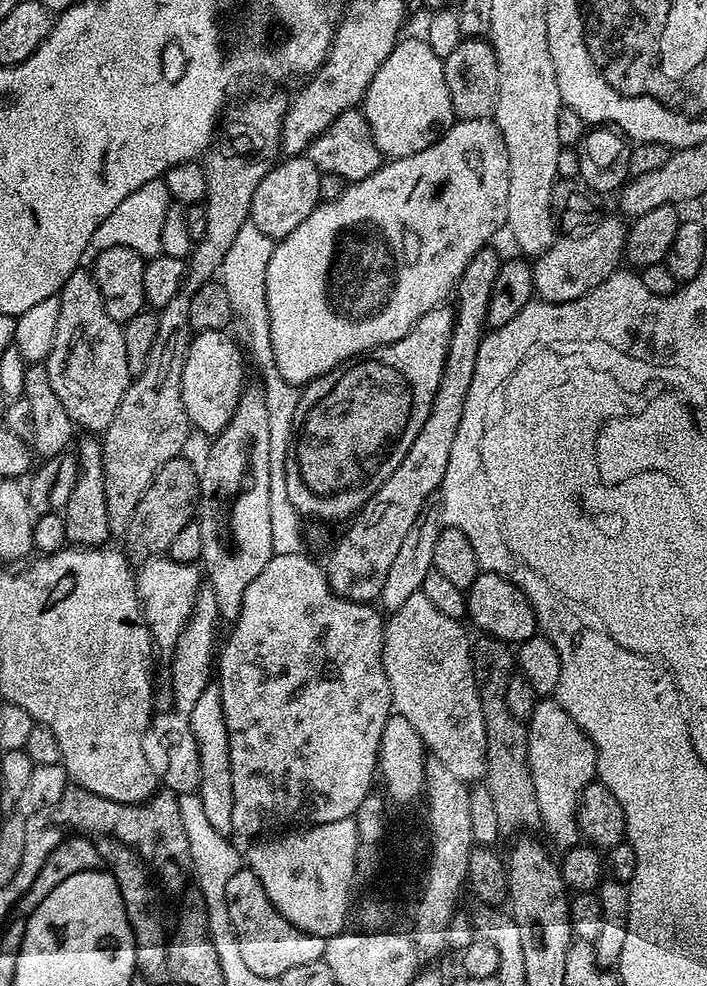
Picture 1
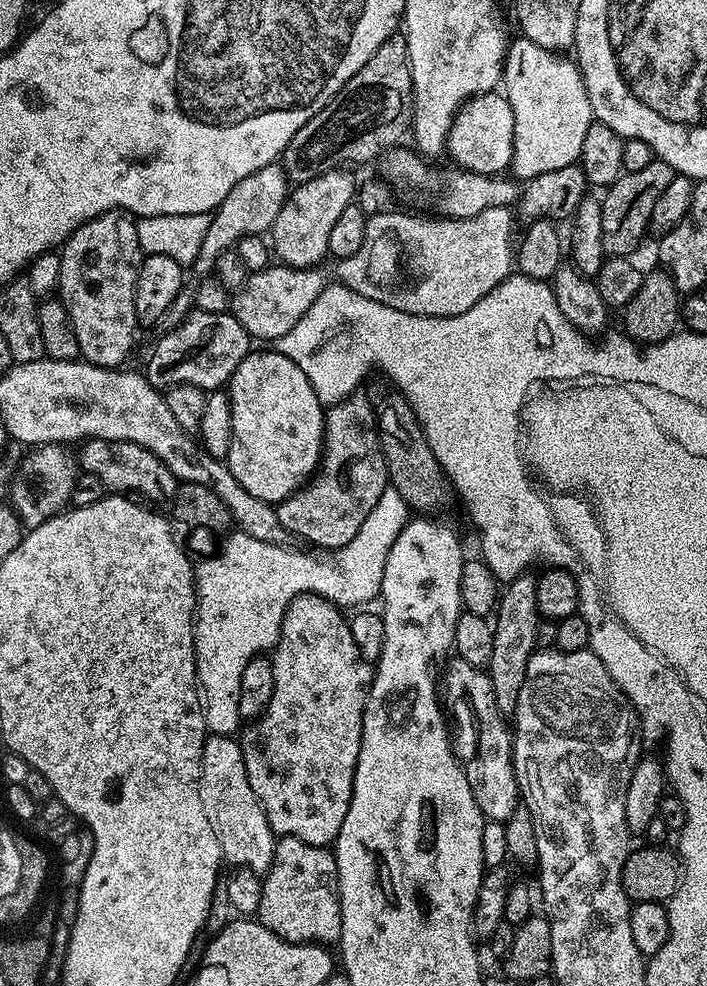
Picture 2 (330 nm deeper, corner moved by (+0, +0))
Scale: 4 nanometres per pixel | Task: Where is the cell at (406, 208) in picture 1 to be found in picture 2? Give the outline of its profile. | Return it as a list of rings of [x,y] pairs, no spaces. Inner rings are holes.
[[[523,38],[513,39],[504,56],[502,95],[508,99],[510,110],[514,112],[514,150],[510,172],[517,181],[527,182],[538,174],[550,174],[550,170],[562,170],[562,166],[570,166],[579,161],[582,141],[586,138],[586,130],[590,130],[594,123],[594,117],[584,79],[575,59],[546,50]]]

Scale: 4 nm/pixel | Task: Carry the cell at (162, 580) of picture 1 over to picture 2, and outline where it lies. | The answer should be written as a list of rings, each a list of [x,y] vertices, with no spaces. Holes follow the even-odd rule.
[[[389,486],[382,490],[378,506],[366,514],[366,522],[362,522],[358,534],[350,538],[346,547],[329,555],[332,556],[329,560],[311,551],[283,548],[283,543],[259,541],[232,530],[223,537],[215,554],[203,557],[195,565],[196,618],[192,633],[196,647],[196,683],[200,690],[200,709],[204,711],[204,727],[211,735],[235,737],[241,731],[242,670],[246,670],[254,657],[275,649],[284,615],[293,600],[299,596],[321,596],[344,610],[371,605],[368,603],[380,594],[386,554],[390,554],[390,546],[394,546],[394,540],[402,534],[409,519],[409,504],[398,490]]]

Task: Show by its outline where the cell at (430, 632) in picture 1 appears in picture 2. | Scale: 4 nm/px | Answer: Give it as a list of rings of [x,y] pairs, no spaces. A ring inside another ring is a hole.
[[[459,658],[453,661],[448,673],[442,676],[442,700],[445,705],[457,704],[464,712],[472,711],[472,716],[476,719],[476,757],[473,758],[472,765],[467,765],[468,781],[485,821],[503,822],[522,804],[516,771],[512,765],[513,733],[509,721],[494,702],[494,686],[487,671],[470,666]]]

